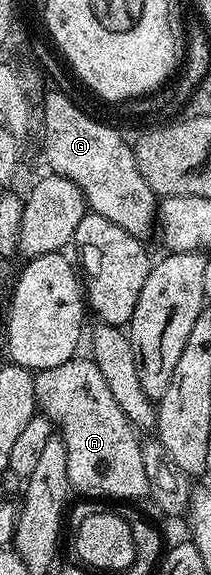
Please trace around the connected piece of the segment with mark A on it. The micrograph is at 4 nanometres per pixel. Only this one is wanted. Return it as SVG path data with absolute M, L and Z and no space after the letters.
M76 357L65 361L65 365L57 365L53 369L45 369L44 371L34 372L35 377L35 402L38 410L46 415L51 420L52 424L57 428L58 434L63 436L65 441L65 457L67 458L67 482L70 490L79 494L79 497L90 497L92 500L100 501L99 499L131 499L127 501L139 501L149 492L149 477L145 475L145 461L141 459L141 442L140 432L129 421L129 417L125 417L125 413L121 413L121 405L117 405L117 400L113 397L113 393L109 389L109 384L106 383L105 377L101 377L101 369L97 369L95 360L90 357Z

